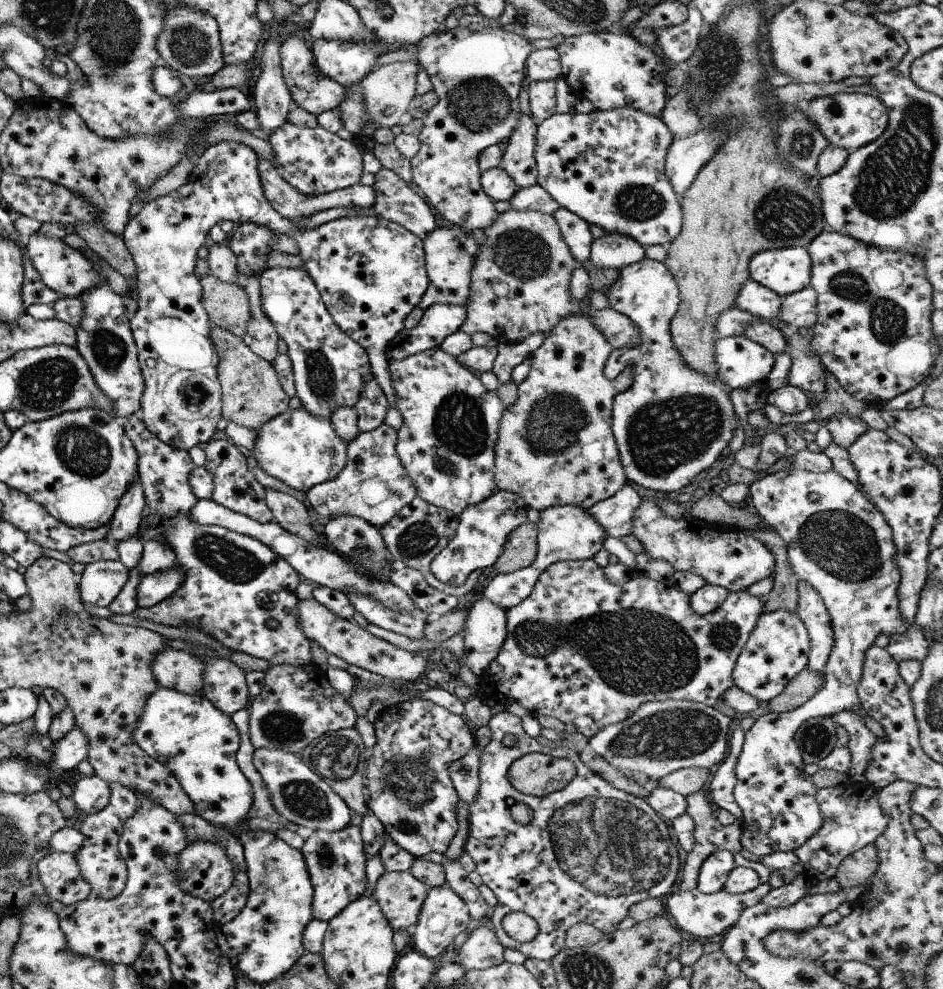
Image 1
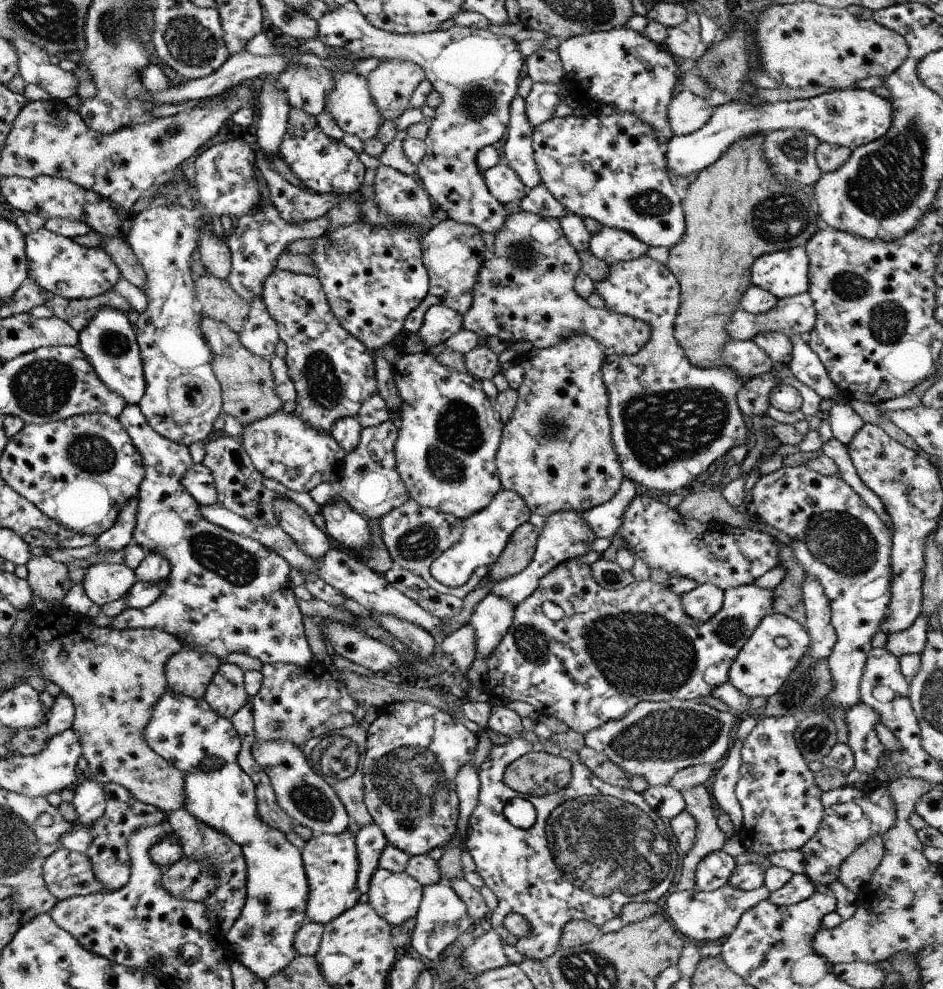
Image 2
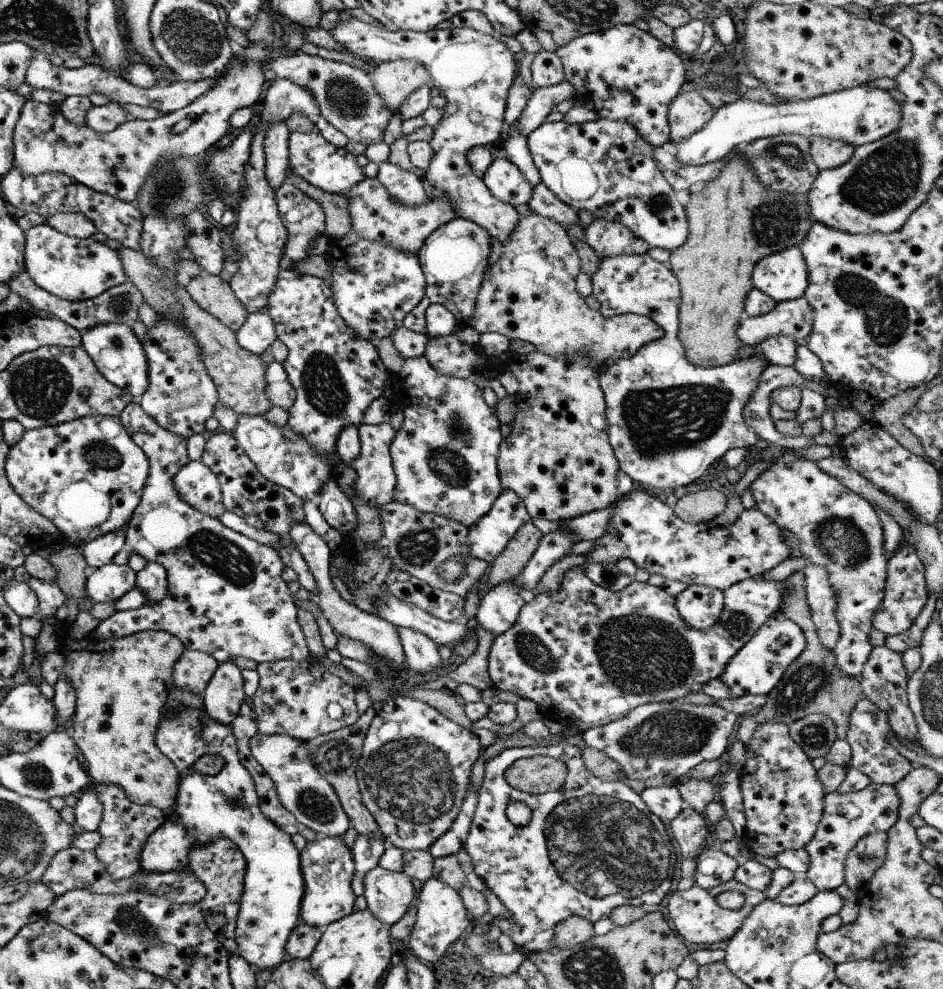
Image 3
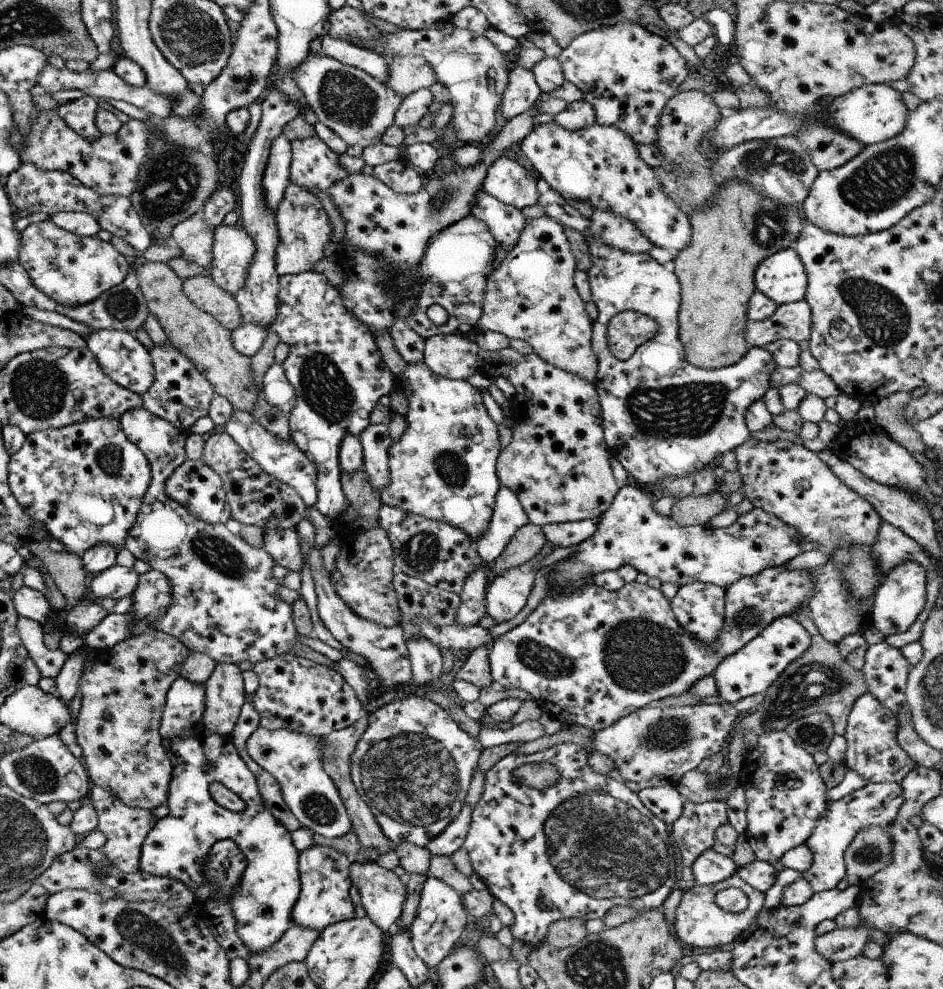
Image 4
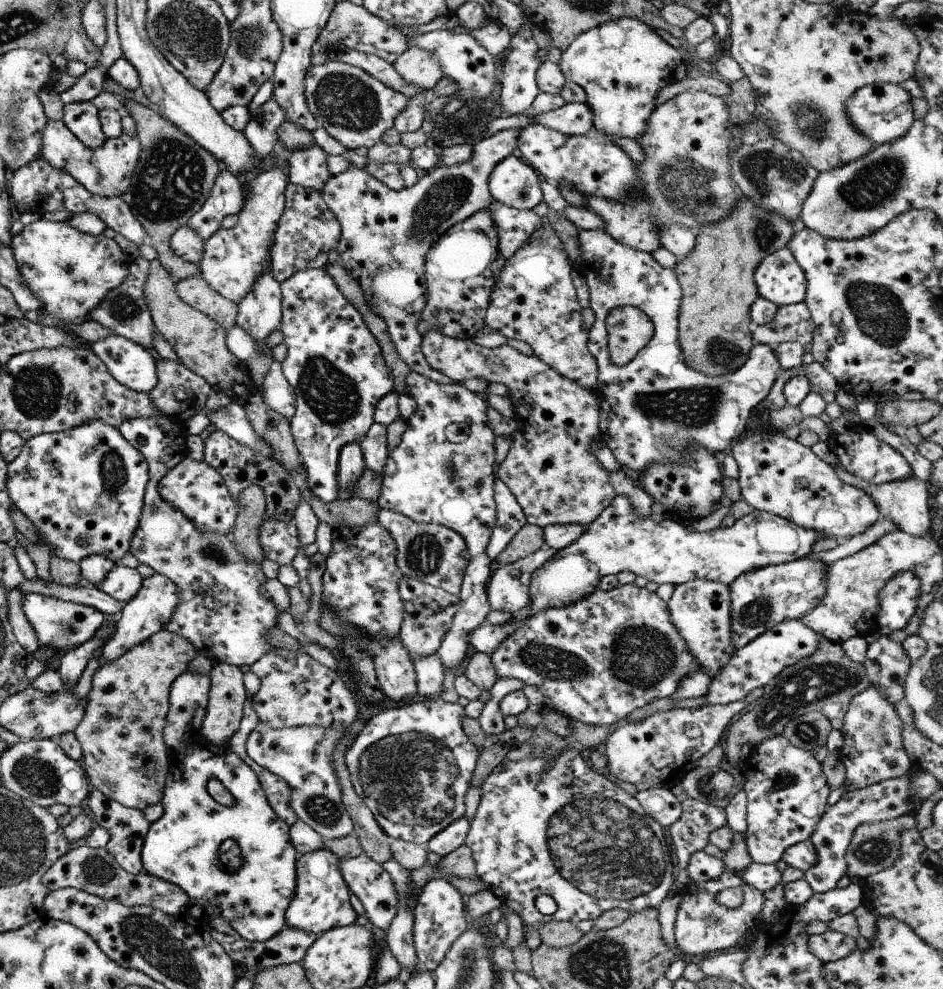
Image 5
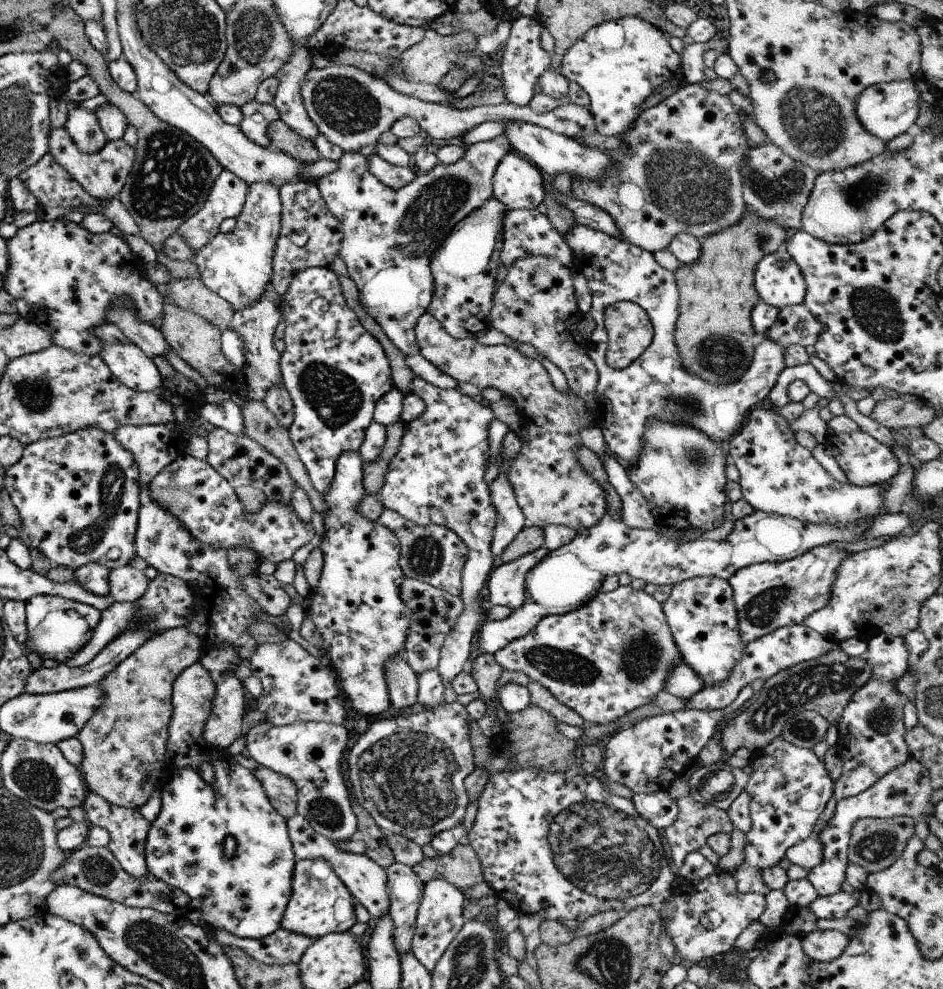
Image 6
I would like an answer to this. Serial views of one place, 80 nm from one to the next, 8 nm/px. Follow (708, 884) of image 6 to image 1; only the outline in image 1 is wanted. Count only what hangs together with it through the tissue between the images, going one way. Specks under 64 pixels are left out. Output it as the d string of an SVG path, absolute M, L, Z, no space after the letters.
M761 883L753 890L737 894L729 894L723 888L711 894L703 894L696 888L688 891L679 890L666 897L664 908L668 909L669 914L677 924L676 928L684 936L699 941L711 940L713 936L719 936L719 934L723 934L728 928L731 928L734 922L737 922L741 911L761 902L770 889L767 883Z

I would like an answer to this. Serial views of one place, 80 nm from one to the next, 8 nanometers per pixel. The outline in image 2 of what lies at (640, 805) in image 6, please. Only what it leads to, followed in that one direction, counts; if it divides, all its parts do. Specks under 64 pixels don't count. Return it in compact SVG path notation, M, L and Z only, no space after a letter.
M669 784L648 786L640 795L647 806L663 820L671 820L684 810L681 793Z

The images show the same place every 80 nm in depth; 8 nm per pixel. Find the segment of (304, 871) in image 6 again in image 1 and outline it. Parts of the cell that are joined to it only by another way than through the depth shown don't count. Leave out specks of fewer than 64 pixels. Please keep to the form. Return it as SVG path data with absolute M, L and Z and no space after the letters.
M349 824L335 832L313 831L300 846L299 852L303 855L312 886L311 916L313 919L327 922L350 902L362 896L366 884L364 871L366 858L357 825Z

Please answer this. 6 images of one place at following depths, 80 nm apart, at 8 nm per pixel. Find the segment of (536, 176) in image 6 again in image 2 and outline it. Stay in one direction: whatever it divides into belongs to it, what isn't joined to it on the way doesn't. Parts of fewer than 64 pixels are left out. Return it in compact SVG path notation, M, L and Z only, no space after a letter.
M504 161L484 170L482 177L489 194L503 205L519 202L526 195L526 186Z

